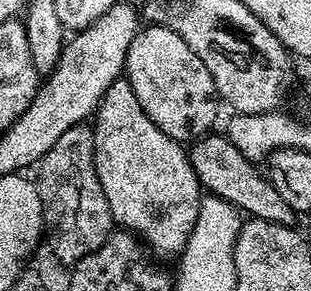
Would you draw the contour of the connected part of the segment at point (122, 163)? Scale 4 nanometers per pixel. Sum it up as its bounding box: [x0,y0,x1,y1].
[92,79,203,257]

